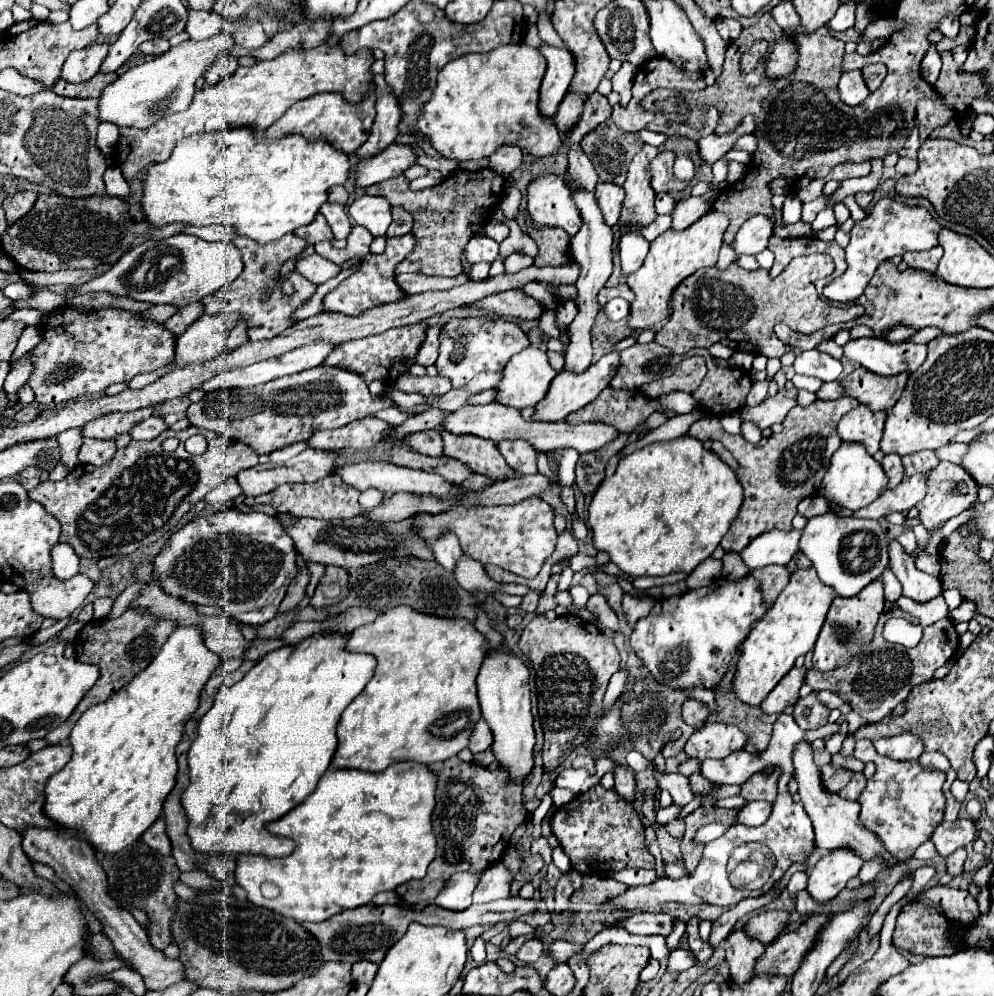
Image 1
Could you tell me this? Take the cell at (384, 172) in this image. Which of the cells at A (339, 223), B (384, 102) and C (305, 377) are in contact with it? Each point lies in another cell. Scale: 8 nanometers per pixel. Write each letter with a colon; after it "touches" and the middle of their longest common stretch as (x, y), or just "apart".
A: apart
B: touches (377, 153)
C: apart

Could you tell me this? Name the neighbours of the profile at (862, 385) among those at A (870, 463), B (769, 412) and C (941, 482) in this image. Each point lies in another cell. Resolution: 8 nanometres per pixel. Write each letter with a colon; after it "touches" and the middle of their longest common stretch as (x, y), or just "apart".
A: apart
B: apart
C: apart

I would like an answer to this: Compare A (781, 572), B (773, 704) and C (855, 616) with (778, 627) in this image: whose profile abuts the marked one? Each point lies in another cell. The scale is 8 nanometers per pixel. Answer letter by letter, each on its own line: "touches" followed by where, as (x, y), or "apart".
A: touches (781, 591)
B: touches (774, 686)
C: touches (824, 621)

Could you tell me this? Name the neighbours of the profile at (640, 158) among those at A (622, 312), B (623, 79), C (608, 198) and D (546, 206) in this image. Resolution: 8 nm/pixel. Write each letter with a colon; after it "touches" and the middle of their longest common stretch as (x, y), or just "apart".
A: apart
B: apart
C: touches (621, 206)
D: apart

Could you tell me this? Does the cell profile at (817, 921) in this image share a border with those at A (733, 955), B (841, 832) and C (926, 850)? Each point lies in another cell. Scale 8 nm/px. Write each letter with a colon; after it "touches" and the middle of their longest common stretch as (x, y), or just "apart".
A: touches (757, 959)
B: apart
C: apart

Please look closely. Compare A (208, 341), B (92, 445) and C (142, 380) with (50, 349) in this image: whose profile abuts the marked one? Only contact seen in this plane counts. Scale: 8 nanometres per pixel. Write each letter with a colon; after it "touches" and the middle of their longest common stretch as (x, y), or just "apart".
A: touches (175, 349)
B: apart
C: touches (150, 371)

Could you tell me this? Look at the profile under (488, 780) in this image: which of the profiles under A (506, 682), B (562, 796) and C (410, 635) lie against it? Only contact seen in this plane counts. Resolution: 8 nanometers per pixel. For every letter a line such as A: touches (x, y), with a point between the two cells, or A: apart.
A: touches (506, 778)
B: apart
C: touches (442, 760)

